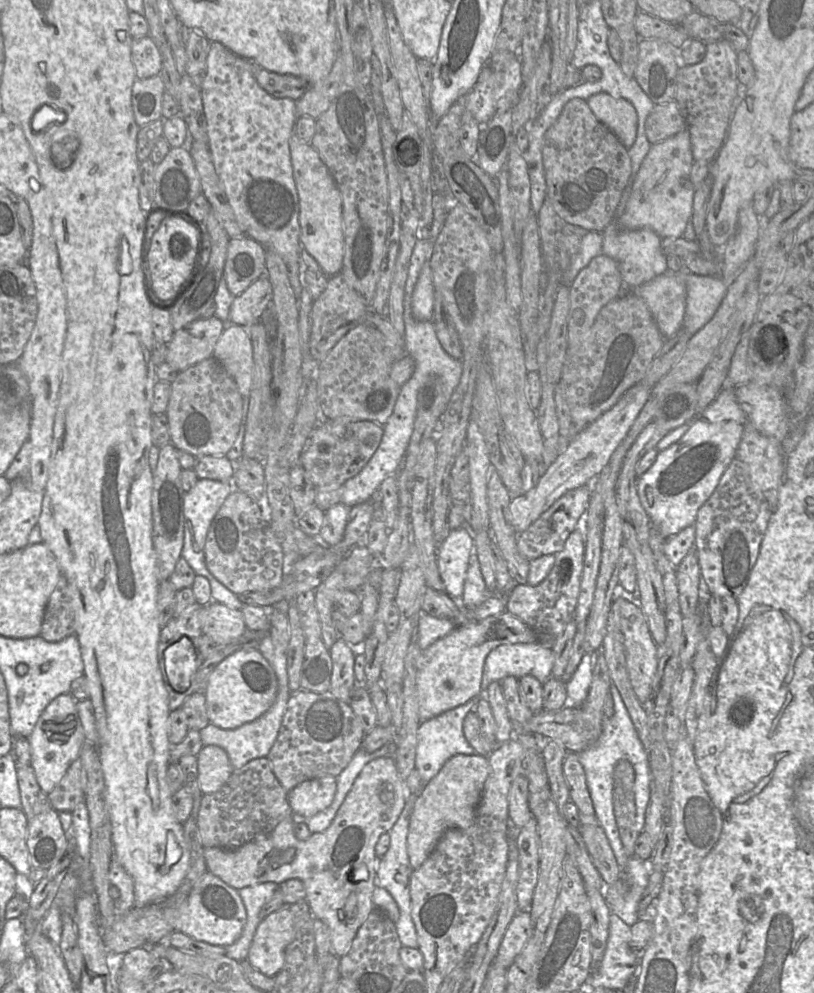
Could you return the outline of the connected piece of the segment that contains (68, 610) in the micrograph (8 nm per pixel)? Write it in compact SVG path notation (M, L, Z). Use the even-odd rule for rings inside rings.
M62 575L48 600L40 637L47 642L59 642L71 635L75 635L75 614L69 586Z

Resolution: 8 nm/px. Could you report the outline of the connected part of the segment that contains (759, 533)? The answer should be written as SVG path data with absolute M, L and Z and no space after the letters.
M747 420L733 460L713 494L698 510L694 524L694 550L702 582L712 596L740 598L777 509L781 475L781 442L763 435Z

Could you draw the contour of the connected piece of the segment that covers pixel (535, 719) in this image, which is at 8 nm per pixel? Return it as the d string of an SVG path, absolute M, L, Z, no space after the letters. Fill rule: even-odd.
M599 654L597 663L592 672L592 681L585 702L580 707L568 707L558 711L541 710L535 712L533 717L524 726L524 731L533 733L536 737L545 738L547 740L555 740L568 752L580 753L586 748L594 744L599 738L602 731L603 708L606 696L610 693L610 685L612 684L609 669L603 654Z

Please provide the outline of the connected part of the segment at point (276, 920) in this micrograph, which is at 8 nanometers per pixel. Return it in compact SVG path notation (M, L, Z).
M280 909L260 921L246 960L266 976L275 977L285 963L285 951L294 939L293 915Z

